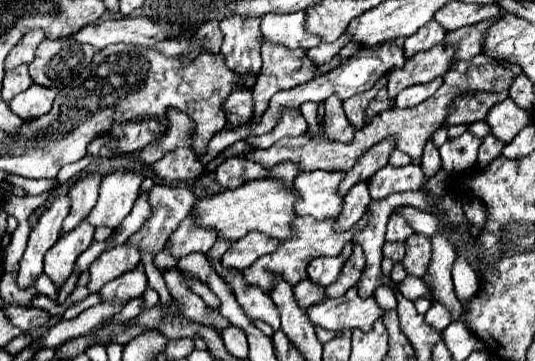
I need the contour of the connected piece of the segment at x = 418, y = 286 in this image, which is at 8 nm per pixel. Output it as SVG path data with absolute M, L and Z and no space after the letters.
M410 275L400 283L400 293L410 301L416 301L420 297L426 297L426 299L432 297L432 289L428 283L424 283L422 277L410 277Z

